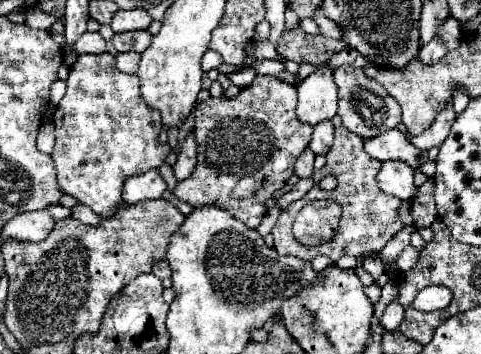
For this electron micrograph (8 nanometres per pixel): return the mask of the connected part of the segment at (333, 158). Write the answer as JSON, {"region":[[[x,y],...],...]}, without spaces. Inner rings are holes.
{"region":[[[344,126],[337,127],[334,132],[334,141],[332,148],[326,154],[326,166],[316,170],[312,174],[314,186],[312,190],[302,196],[300,200],[292,202],[284,214],[280,216],[280,220],[276,222],[276,226],[272,228],[272,238],[274,238],[274,250],[280,254],[288,254],[288,256],[296,256],[300,260],[312,260],[318,254],[328,256],[332,262],[336,262],[340,256],[360,256],[360,254],[370,254],[374,250],[382,250],[386,246],[386,242],[404,228],[402,220],[398,218],[398,208],[400,204],[388,204],[386,194],[378,188],[376,184],[376,172],[380,168],[380,162],[376,162],[372,156],[364,151],[364,140],[356,134],[350,132]],[[326,176],[334,176],[338,180],[334,190],[322,190],[318,184],[322,178]],[[314,200],[334,200],[342,206],[342,216],[340,216],[340,226],[334,234],[334,238],[330,240],[330,244],[318,244],[318,246],[304,246],[298,244],[298,240],[292,234],[292,222],[294,216],[298,214],[298,210]]]}

